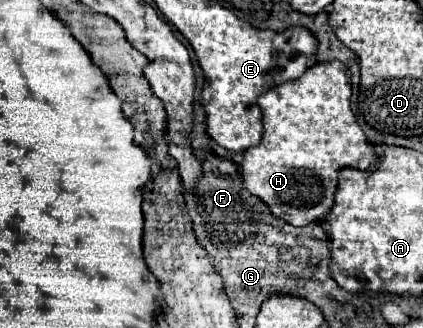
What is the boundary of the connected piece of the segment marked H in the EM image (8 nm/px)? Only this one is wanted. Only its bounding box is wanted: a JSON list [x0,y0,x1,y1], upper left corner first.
[240,62,378,226]

